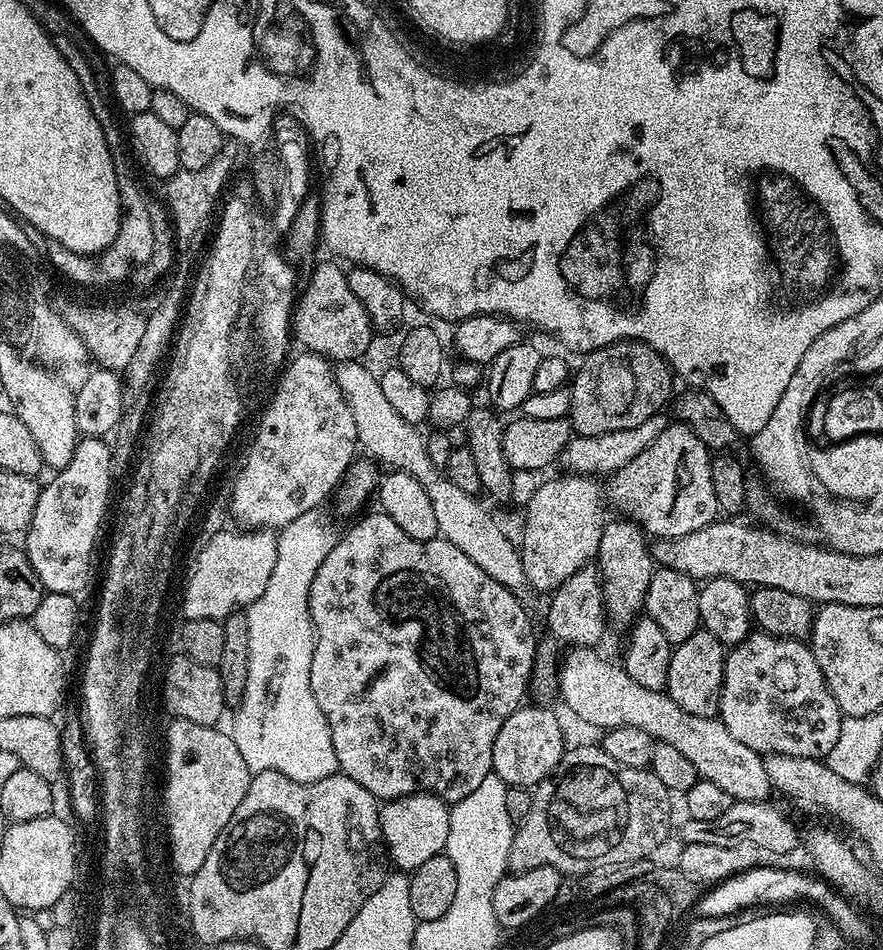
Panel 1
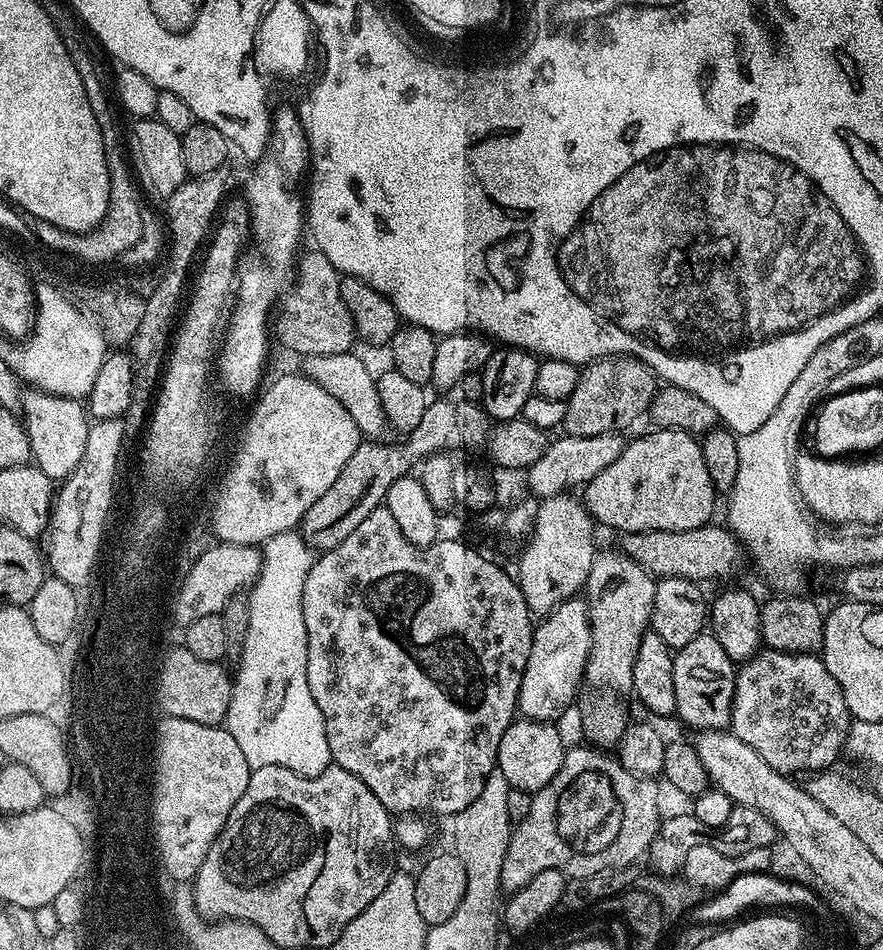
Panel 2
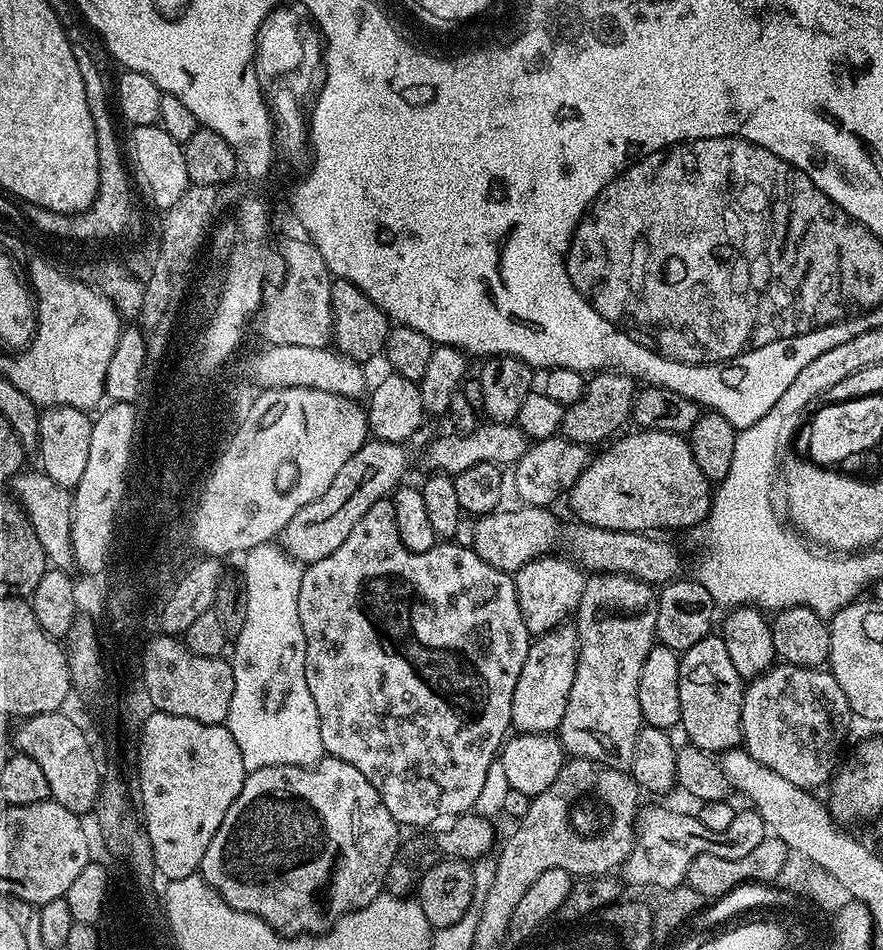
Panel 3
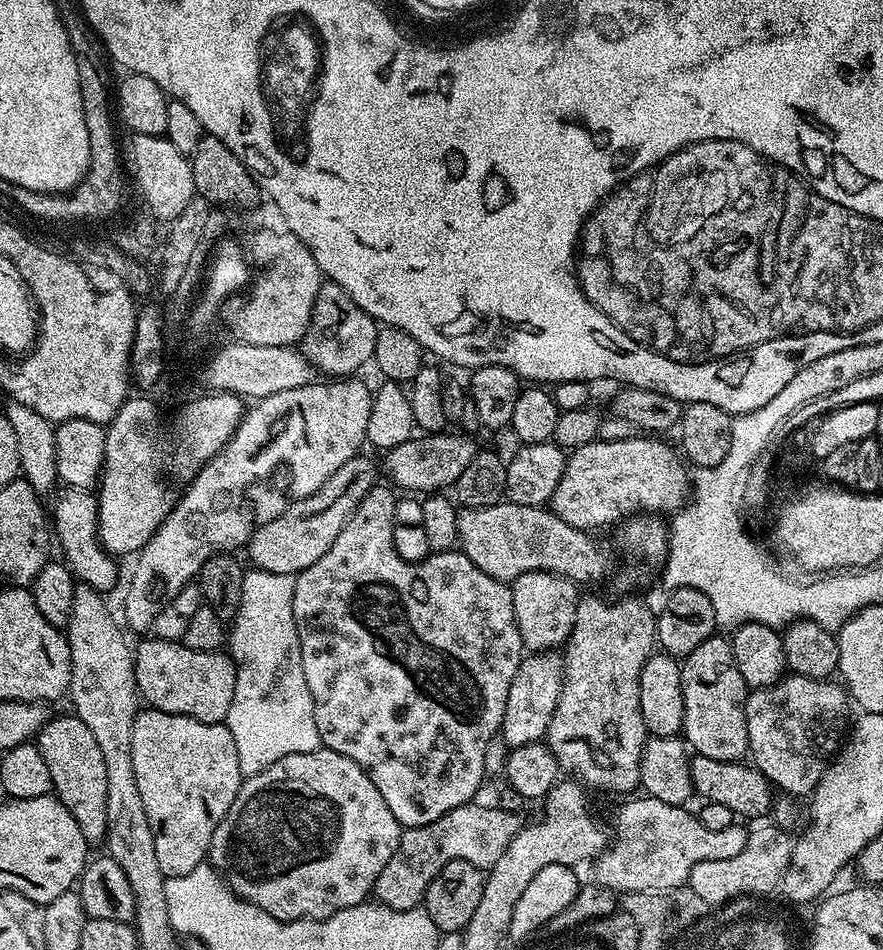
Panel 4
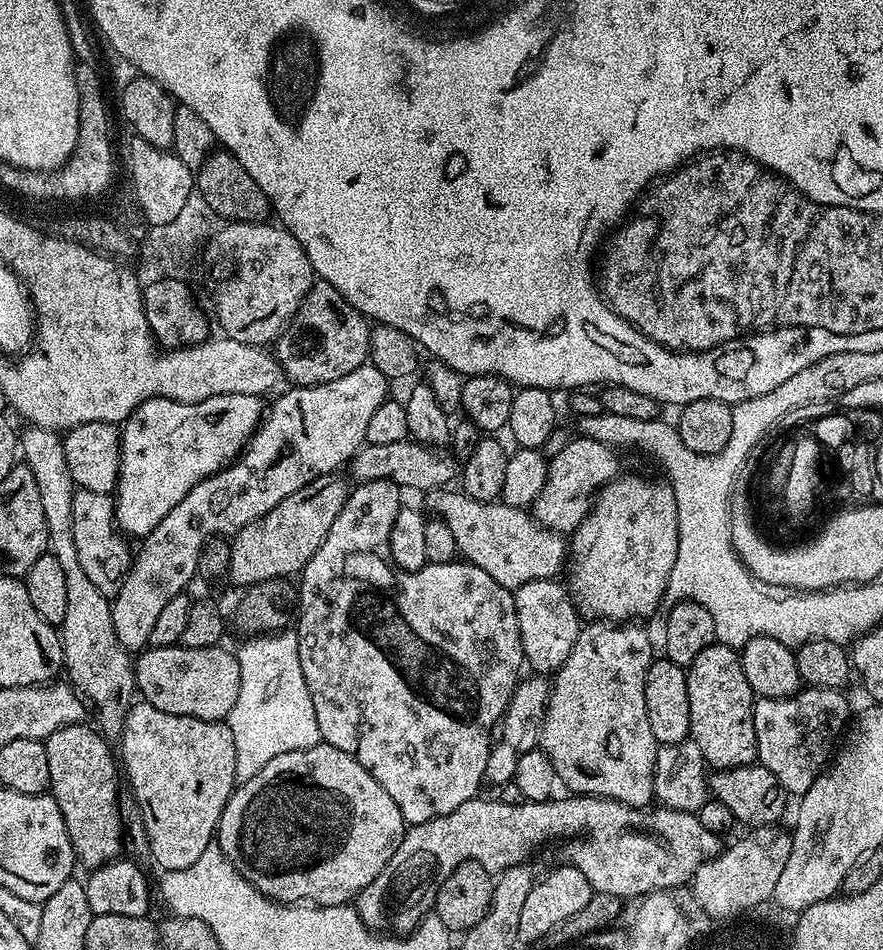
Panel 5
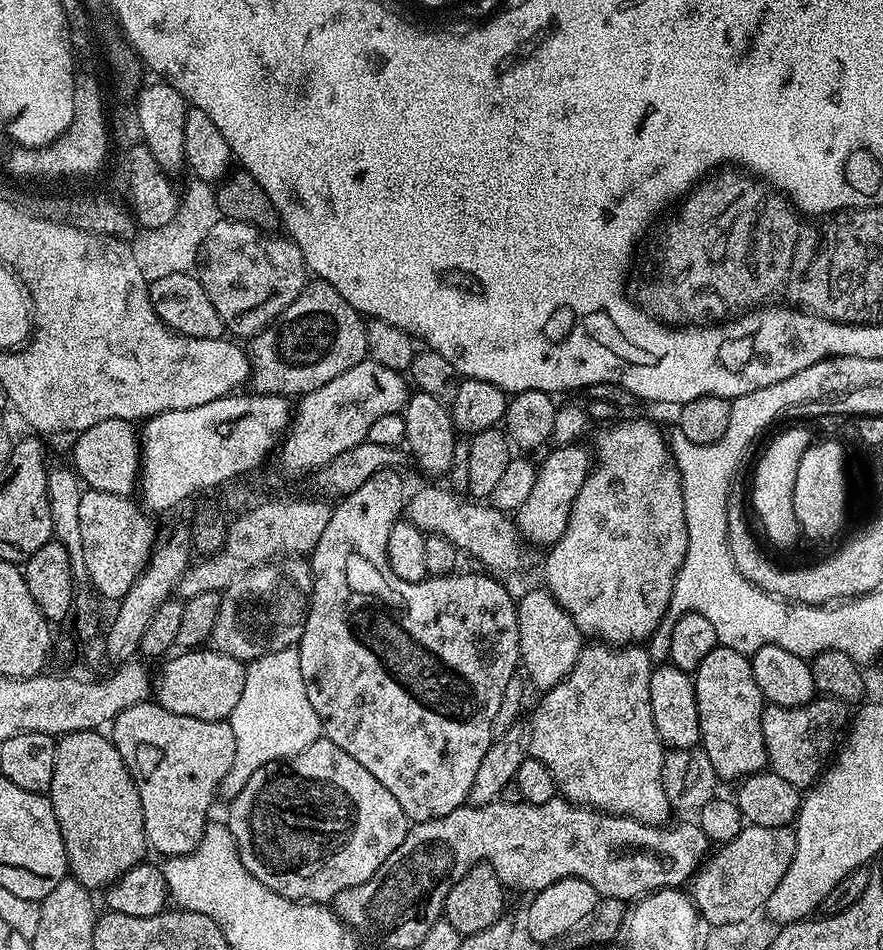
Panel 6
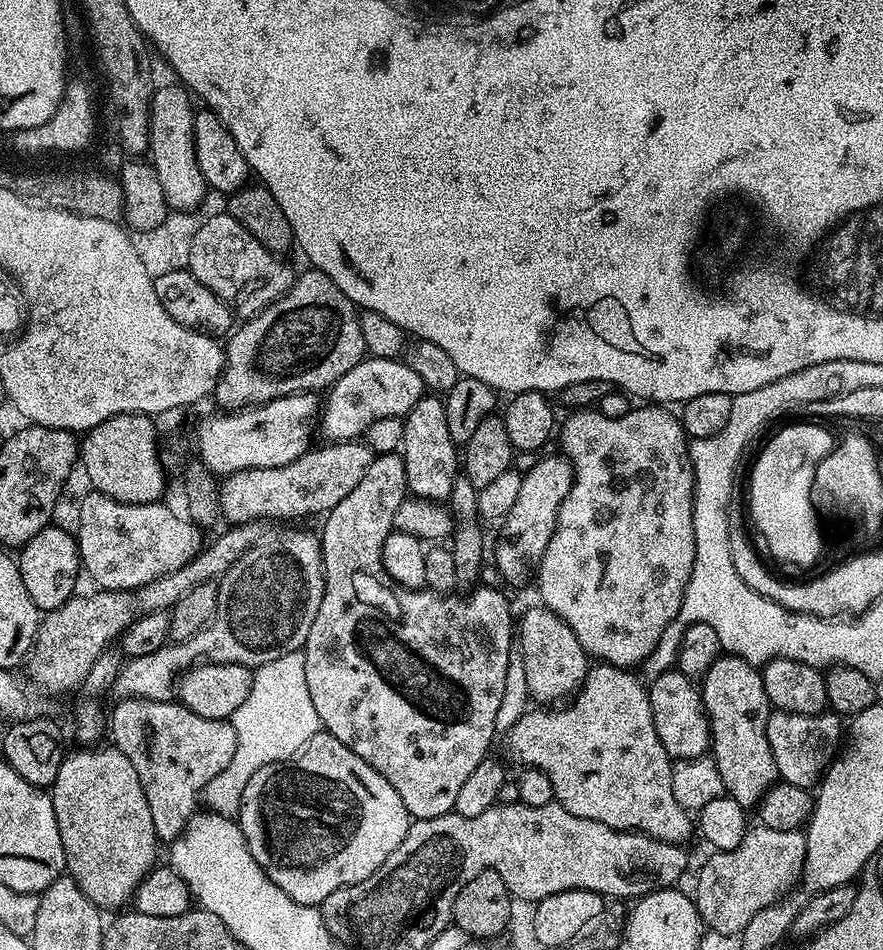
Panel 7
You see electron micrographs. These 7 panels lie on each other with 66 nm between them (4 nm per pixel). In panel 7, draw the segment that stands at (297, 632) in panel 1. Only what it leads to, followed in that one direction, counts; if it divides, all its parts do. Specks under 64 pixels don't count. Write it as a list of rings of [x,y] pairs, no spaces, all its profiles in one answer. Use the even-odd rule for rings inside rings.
[[[303,651],[282,654],[282,658],[274,658],[274,662],[266,662],[255,669],[252,673],[250,694],[246,702],[242,702],[242,706],[234,710],[231,721],[236,735],[234,758],[230,758],[230,766],[226,766],[226,770],[210,778],[210,782],[204,787],[202,800],[207,811],[236,818],[240,815],[240,803],[246,790],[246,782],[250,782],[252,775],[262,770],[262,766],[290,758],[290,754],[302,750],[302,746],[306,746],[306,742],[310,742],[310,738],[314,738],[314,734],[321,731],[318,710],[314,710],[314,702],[310,699],[310,690],[306,686],[306,662]]]

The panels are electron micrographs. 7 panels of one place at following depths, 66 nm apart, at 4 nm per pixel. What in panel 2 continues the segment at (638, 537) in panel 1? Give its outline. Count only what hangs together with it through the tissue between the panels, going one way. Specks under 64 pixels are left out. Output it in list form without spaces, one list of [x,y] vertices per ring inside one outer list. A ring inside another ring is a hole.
[[[613,550],[613,552],[597,551],[594,562],[590,566],[590,574],[585,582],[582,592],[588,601],[588,617],[590,618],[590,630],[592,631],[592,645],[588,655],[588,664],[584,668],[583,683],[588,684],[596,693],[588,700],[588,709],[584,712],[584,736],[589,745],[599,746],[608,750],[619,745],[624,737],[624,731],[628,728],[630,717],[624,709],[624,704],[615,696],[615,692],[632,692],[632,671],[634,660],[638,658],[638,646],[642,642],[644,633],[649,631],[652,622],[652,607],[654,606],[654,590],[657,577],[652,576],[634,558],[627,556],[625,552]]]

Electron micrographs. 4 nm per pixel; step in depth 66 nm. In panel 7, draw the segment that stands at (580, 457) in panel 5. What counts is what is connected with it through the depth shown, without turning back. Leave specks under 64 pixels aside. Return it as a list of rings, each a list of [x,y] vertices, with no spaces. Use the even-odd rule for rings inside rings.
[[[541,455],[537,465],[523,473],[518,498],[502,521],[504,533],[496,544],[496,568],[500,571],[501,578],[512,584],[522,583],[527,576],[529,579],[539,568],[542,554],[556,529],[558,510],[570,492],[572,466],[563,455],[555,455]]]

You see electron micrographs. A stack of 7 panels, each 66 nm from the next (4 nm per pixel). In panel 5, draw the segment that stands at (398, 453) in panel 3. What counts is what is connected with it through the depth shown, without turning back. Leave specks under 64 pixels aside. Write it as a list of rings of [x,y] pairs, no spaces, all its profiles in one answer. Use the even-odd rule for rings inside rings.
[[[340,474],[319,476],[314,482],[302,486],[302,490],[294,490],[290,498],[282,498],[274,510],[250,522],[231,537],[227,579],[236,584],[251,586],[263,580],[278,580],[292,575],[295,577],[303,572],[306,562],[314,558],[318,546],[322,546],[326,534],[330,534],[334,518],[338,518],[342,506],[348,500],[350,484],[345,480]]]

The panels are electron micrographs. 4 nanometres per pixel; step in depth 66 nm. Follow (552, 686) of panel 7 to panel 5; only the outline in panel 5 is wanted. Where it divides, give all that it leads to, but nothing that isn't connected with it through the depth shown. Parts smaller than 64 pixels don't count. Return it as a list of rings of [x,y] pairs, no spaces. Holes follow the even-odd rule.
[[[553,578],[526,582],[515,589],[514,595],[518,630],[527,667],[532,667],[529,669],[536,674],[555,673],[562,666],[562,662],[570,658],[570,650],[574,650],[574,642],[578,642],[582,627],[582,617],[576,611],[571,592],[559,579]]]

